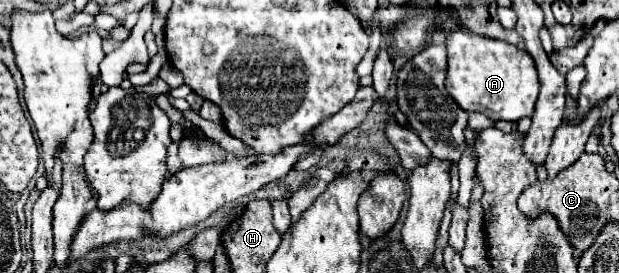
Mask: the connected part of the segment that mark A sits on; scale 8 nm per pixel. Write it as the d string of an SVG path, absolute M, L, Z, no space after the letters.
M457 30L447 38L447 78L445 88L467 112L483 112L491 120L517 122L533 114L539 94L539 80L533 58L517 46Z

